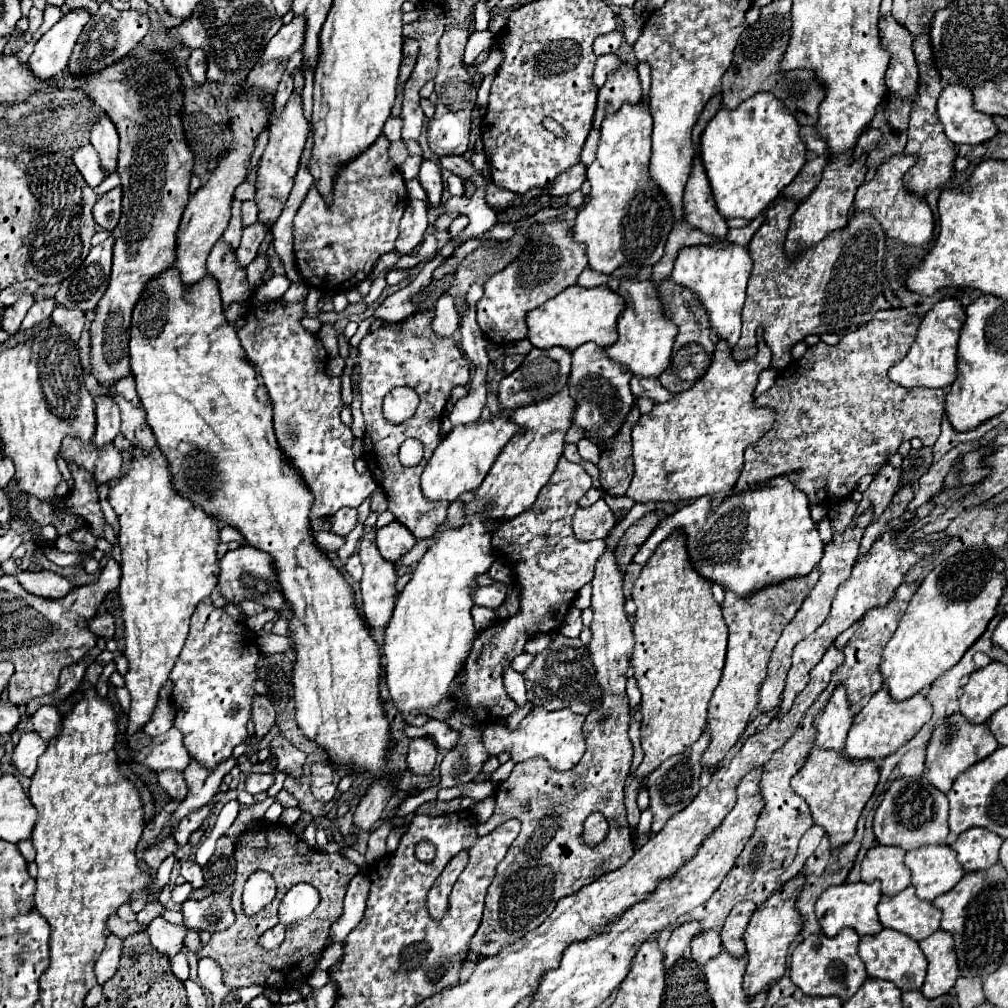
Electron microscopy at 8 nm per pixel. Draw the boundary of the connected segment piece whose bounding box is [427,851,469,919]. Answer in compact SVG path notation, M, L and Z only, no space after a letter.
M462 851L451 859L447 869L437 877L431 893L427 895L427 908L429 914L434 919L441 919L448 909L448 897L457 877L462 873L468 863L469 855L467 851Z

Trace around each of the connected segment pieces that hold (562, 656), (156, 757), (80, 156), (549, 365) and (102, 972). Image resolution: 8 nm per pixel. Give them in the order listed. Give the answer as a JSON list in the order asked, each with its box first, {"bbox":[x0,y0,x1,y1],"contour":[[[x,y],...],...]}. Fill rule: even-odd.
[{"bbox":[523,635,599,715],"contour":[[[565,635],[555,637],[543,653],[535,655],[533,663],[523,675],[527,685],[527,697],[535,707],[545,707],[551,711],[569,707],[573,713],[589,715],[599,703],[599,685],[595,685],[595,669],[591,669],[591,655],[579,639],[569,639]]]},{"bbox":[135,727,191,771],"contour":[[[171,727],[167,733],[153,737],[153,741],[135,755],[137,763],[151,767],[153,771],[183,771],[191,761],[191,753],[183,745],[183,733]]]},{"bbox":[73,143,105,187],"contour":[[[91,143],[83,145],[75,155],[73,155],[73,163],[77,165],[77,169],[81,171],[83,179],[87,181],[89,187],[97,187],[103,179],[105,179],[105,171],[101,167],[101,159],[97,155],[97,151],[93,149]]]},{"bbox":[499,347,571,411],"contour":[[[551,347],[551,349],[531,349],[531,353],[525,357],[523,365],[501,379],[499,383],[499,403],[503,411],[513,411],[537,401],[543,401],[557,393],[569,379],[571,373],[571,351],[563,347]]]},{"bbox":[95,935,123,985],"contour":[[[117,935],[107,937],[105,949],[95,963],[95,975],[97,975],[97,981],[101,985],[105,981],[109,981],[117,971],[117,963],[119,963],[119,957],[121,957],[121,943],[123,943],[123,939],[119,939]]]}]

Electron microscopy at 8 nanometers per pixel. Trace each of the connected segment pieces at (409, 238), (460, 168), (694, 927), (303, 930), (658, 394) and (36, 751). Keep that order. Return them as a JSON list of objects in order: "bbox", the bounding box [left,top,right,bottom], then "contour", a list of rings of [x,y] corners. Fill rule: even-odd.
[{"bbox":[395,199,427,255],"contour":[[[411,199],[405,215],[401,219],[401,227],[399,227],[399,237],[395,243],[395,249],[403,255],[403,253],[411,253],[423,239],[427,229],[427,201],[419,201],[419,199]]]},{"bbox":[439,155,485,187],"contour":[[[445,155],[445,157],[439,159],[439,163],[441,163],[441,167],[449,169],[451,173],[455,173],[455,175],[459,175],[459,177],[469,177],[469,179],[475,183],[475,187],[483,187],[483,183],[485,183],[483,177],[475,171],[475,167],[473,167],[465,157]]]},{"bbox":[665,921,699,969],"contour":[[[689,921],[685,925],[679,925],[677,929],[673,929],[669,941],[667,941],[667,947],[665,947],[665,967],[671,969],[673,963],[683,955],[685,947],[689,945],[691,941],[691,935],[695,935],[699,931],[699,921]]]},{"bbox":[199,823,359,989],"contour":[[[265,823],[259,829],[243,833],[237,841],[237,851],[235,851],[234,857],[237,859],[237,879],[233,883],[231,903],[233,903],[233,911],[235,911],[237,919],[225,931],[213,933],[211,941],[207,945],[203,945],[203,949],[199,951],[199,957],[207,955],[221,965],[223,983],[227,987],[241,987],[241,985],[253,985],[253,983],[261,983],[267,987],[281,987],[281,989],[291,987],[291,983],[303,981],[315,969],[323,949],[329,943],[331,923],[335,923],[343,913],[343,897],[349,887],[349,881],[359,873],[359,867],[339,853],[329,855],[329,853],[319,853],[319,851],[311,849],[309,845],[305,845],[303,839],[293,835],[289,827],[279,825],[279,823],[277,825]],[[255,871],[267,871],[273,875],[275,885],[277,885],[277,895],[259,913],[247,917],[247,915],[243,915],[241,895],[243,895],[243,885],[245,885],[247,877]],[[297,883],[313,885],[321,895],[321,903],[309,917],[287,925],[285,941],[277,949],[267,951],[259,945],[259,937],[267,929],[271,929],[279,923],[277,905],[281,903],[285,893]]]},{"bbox":[629,377,673,403],"contour":[[[631,377],[629,385],[631,385],[631,393],[635,397],[649,397],[657,403],[663,403],[673,397],[671,393],[665,393],[663,385],[655,377]]]},{"bbox":[11,731,47,777],"contour":[[[35,731],[23,733],[21,741],[15,745],[15,751],[13,751],[13,757],[11,757],[13,767],[21,775],[31,777],[37,769],[37,759],[45,751],[45,747],[47,747],[47,743],[43,743],[43,739]]]}]

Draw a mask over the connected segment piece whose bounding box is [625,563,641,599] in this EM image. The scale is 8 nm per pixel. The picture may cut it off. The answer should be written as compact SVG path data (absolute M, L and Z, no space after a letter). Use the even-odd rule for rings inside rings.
M631 563L627 569L625 569L625 597L631 599L631 587L635 583L635 579L639 577L641 573L641 567L637 563Z

